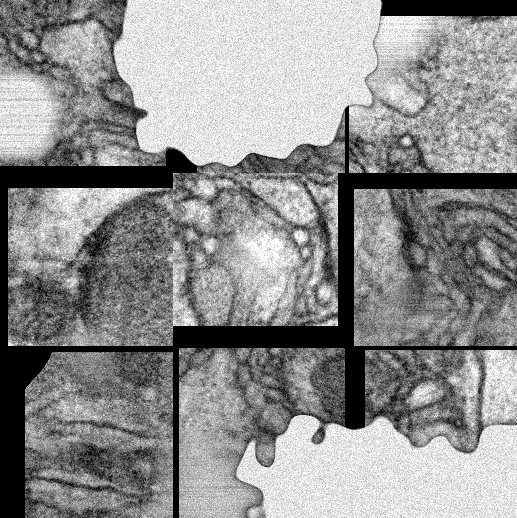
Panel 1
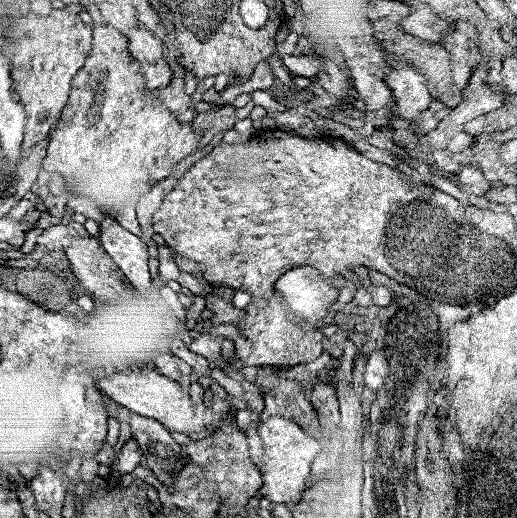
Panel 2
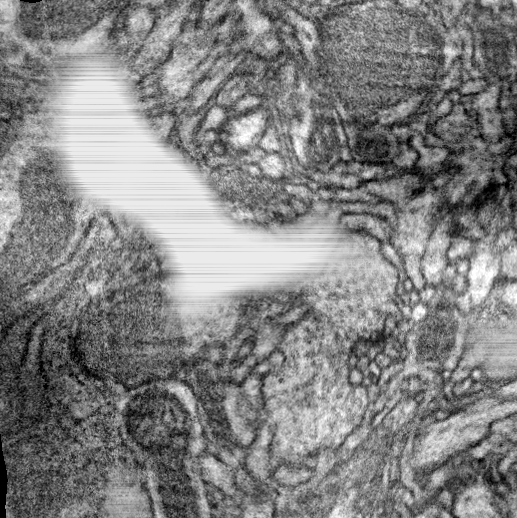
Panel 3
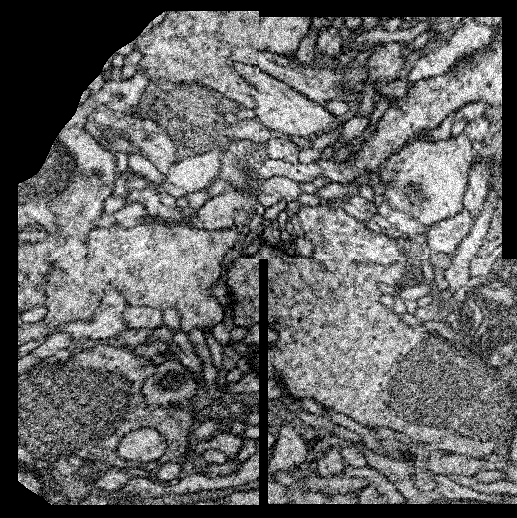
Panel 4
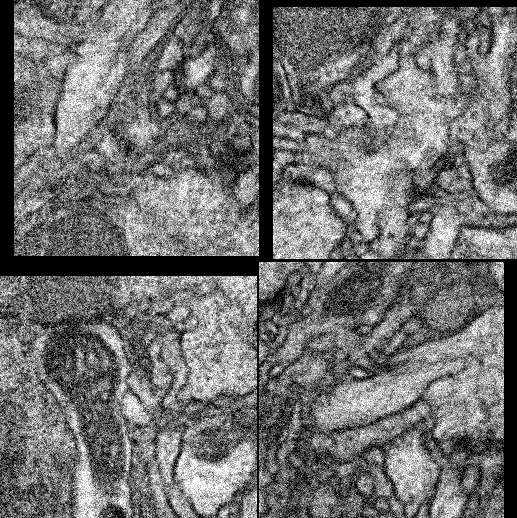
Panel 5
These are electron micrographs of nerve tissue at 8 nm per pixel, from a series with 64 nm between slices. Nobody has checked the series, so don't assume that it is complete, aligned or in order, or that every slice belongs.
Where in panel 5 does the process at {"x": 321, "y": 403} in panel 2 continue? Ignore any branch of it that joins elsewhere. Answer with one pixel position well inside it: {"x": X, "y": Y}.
{"x": 168, "y": 444}

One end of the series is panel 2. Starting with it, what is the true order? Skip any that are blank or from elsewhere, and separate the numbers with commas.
2, 1, 4, 5, 3

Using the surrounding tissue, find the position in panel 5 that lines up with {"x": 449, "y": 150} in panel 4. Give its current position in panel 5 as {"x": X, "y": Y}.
{"x": 215, "y": 498}

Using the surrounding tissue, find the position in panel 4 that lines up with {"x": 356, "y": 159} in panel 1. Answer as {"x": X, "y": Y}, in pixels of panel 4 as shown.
{"x": 313, "y": 185}

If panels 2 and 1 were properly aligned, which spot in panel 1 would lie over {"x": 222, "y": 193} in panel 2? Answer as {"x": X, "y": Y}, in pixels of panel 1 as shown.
{"x": 503, "y": 150}

